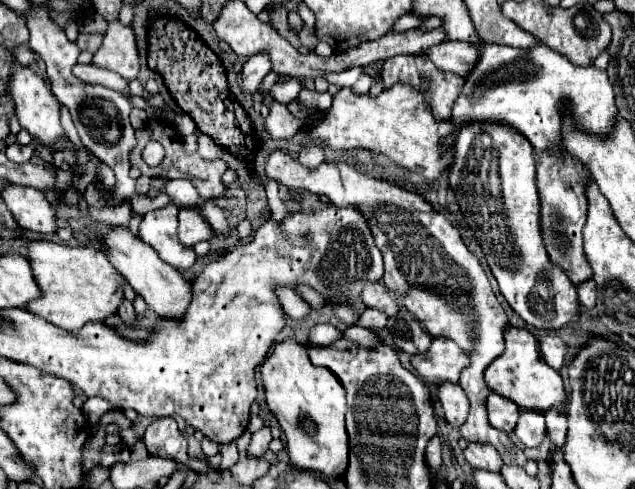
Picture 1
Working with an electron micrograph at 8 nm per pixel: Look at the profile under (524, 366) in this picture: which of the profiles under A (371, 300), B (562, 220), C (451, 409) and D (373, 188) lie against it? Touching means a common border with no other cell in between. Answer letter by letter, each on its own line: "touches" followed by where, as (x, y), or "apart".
A: apart
B: apart
C: apart
D: touches (494, 359)

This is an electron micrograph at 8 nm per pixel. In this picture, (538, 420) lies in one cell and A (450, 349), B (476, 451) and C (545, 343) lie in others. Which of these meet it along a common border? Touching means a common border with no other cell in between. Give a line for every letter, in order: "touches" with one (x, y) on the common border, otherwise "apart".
A: apart
B: apart
C: apart

